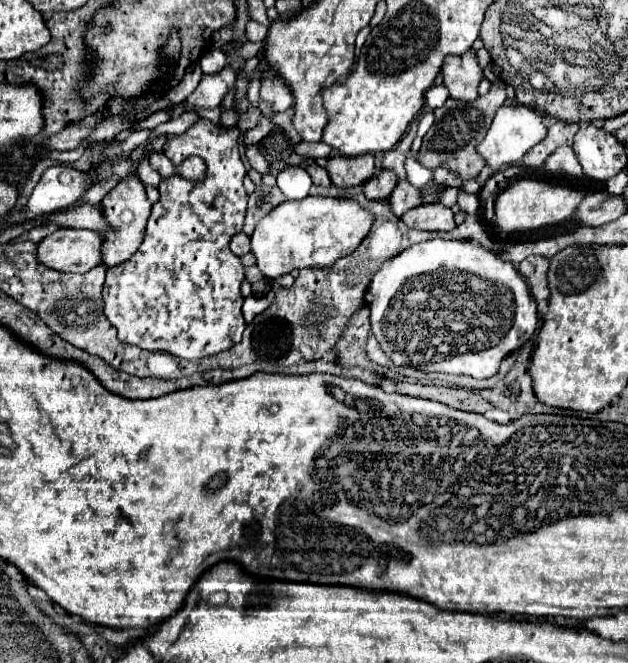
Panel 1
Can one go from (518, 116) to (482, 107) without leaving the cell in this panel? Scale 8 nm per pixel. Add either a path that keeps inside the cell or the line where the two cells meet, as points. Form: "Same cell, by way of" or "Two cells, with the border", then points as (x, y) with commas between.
Two cells, with the border (485, 166), (484, 159), (478, 155), (477, 146), (482, 143), (488, 129), (490, 129), (496, 111), (503, 106)

